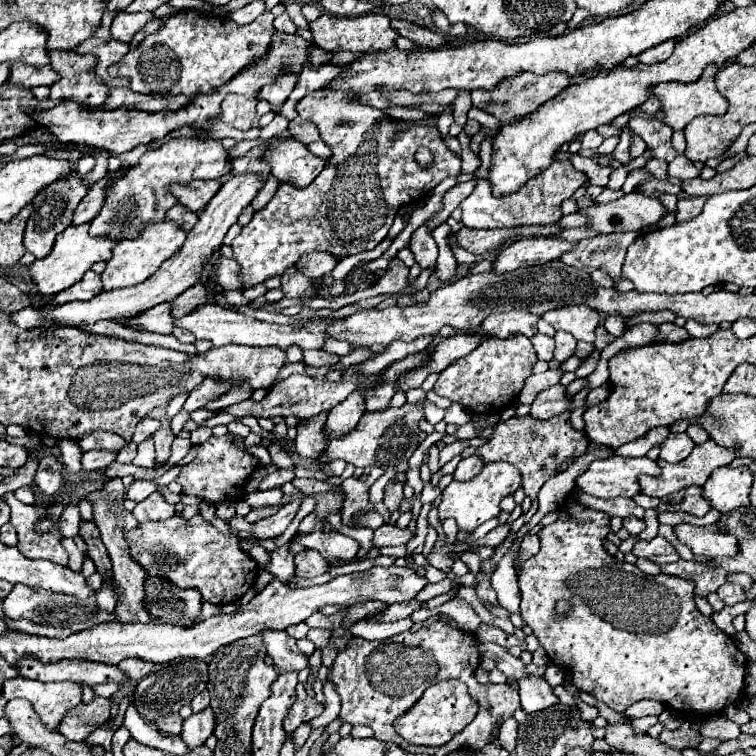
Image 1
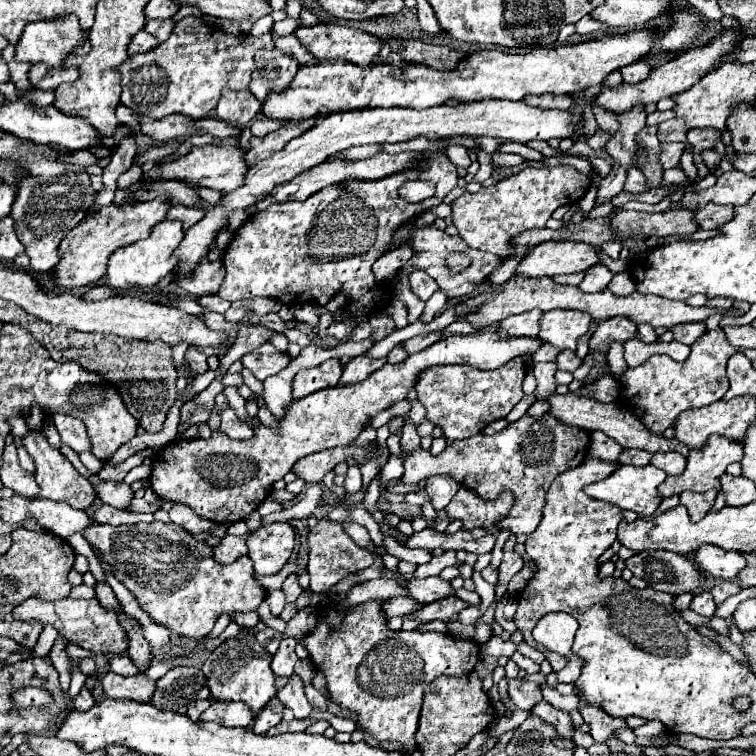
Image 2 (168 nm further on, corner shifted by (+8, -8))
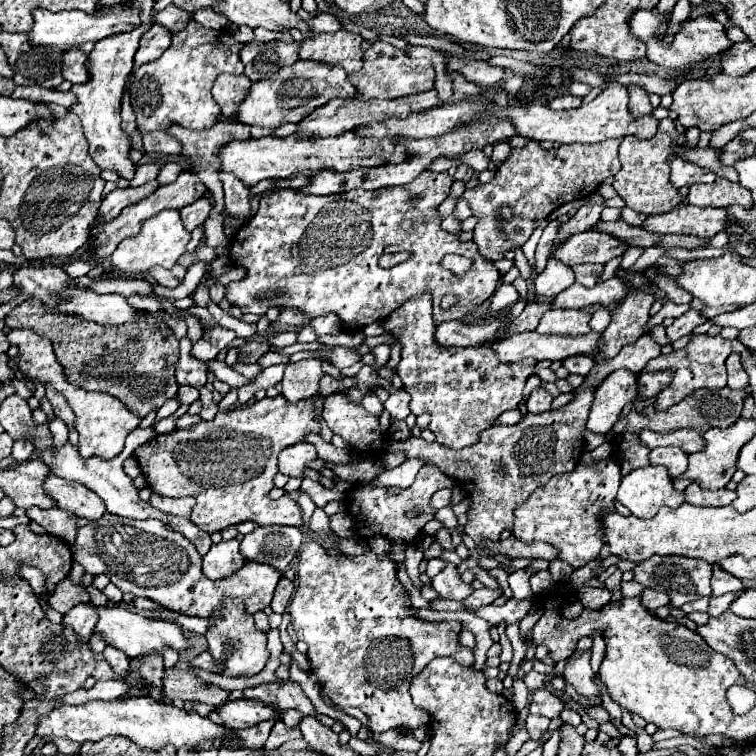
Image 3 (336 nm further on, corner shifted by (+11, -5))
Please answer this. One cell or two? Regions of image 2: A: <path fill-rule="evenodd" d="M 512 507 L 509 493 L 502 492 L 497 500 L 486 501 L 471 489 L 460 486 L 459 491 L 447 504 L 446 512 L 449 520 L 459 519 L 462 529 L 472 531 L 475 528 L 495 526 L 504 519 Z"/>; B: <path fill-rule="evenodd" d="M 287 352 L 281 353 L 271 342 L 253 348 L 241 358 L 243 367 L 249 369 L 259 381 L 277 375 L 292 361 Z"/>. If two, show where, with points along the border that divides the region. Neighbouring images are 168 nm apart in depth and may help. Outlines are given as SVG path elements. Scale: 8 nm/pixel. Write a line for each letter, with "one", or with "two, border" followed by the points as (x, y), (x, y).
A: one
B: one

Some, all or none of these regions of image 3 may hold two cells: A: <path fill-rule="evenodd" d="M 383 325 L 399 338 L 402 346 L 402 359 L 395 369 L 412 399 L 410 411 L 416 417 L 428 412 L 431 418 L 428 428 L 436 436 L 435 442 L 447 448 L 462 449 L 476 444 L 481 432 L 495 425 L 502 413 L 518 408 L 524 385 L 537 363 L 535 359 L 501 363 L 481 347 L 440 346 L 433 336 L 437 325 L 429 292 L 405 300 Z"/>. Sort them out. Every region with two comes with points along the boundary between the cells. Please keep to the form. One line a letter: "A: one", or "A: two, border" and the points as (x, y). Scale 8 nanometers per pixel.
A: one

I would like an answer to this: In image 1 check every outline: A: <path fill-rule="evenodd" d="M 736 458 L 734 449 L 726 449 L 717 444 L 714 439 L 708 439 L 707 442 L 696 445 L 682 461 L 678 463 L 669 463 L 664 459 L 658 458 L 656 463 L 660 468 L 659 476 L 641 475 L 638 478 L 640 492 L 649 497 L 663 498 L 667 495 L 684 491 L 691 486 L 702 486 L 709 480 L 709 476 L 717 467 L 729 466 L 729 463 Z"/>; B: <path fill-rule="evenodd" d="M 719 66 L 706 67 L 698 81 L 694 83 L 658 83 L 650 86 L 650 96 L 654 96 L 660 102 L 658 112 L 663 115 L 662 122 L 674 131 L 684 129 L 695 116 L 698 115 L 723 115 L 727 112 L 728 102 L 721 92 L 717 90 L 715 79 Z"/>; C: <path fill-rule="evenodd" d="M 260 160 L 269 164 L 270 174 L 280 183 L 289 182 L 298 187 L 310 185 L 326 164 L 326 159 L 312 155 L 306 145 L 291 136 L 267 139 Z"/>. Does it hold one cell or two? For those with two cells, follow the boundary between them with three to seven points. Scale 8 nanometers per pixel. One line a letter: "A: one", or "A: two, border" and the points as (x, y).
A: one
B: one
C: one

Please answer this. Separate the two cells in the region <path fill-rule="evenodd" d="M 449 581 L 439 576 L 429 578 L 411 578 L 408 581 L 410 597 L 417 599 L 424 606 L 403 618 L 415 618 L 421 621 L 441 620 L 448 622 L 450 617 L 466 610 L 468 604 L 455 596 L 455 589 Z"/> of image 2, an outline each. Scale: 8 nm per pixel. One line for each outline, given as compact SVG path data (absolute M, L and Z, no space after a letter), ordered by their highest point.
M431 576L425 579L411 578L408 581L410 597L417 599L419 603L423 603L424 605L440 601L441 599L456 597L455 589L451 586L449 581L444 581L439 576Z
M449 597L424 605L420 610L406 614L403 618L415 618L425 622L440 619L448 622L450 617L463 612L466 607L468 607L468 604L459 597Z

